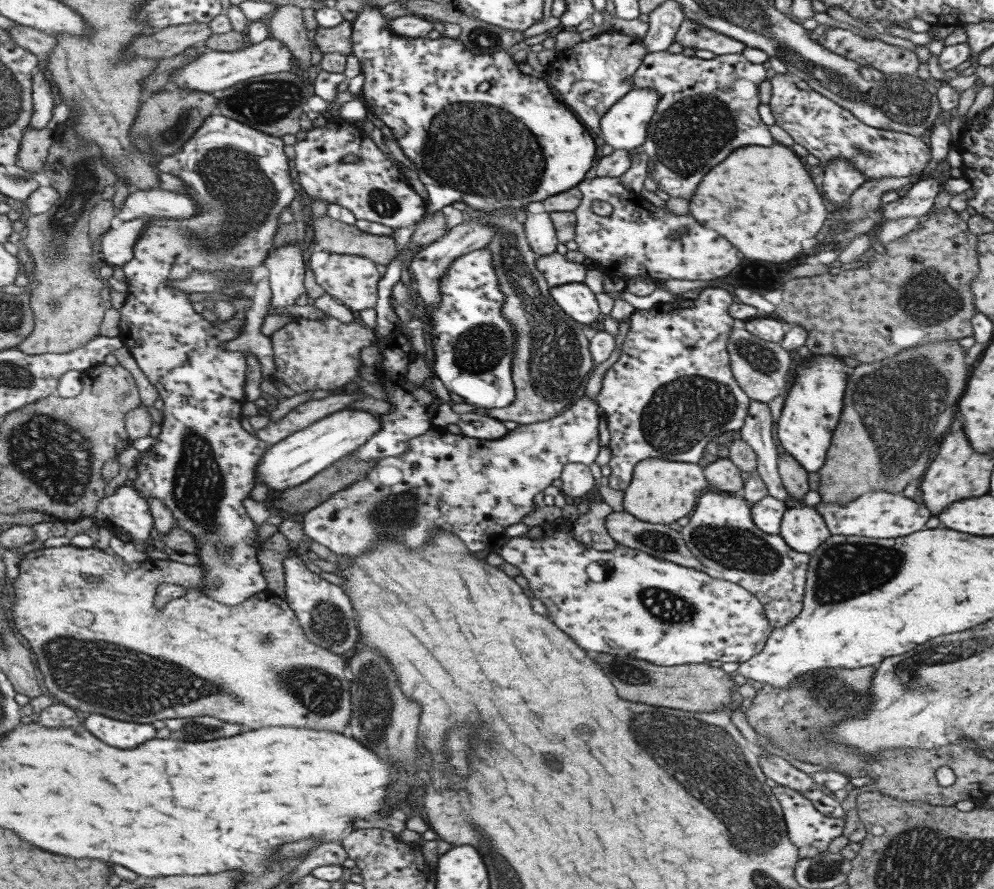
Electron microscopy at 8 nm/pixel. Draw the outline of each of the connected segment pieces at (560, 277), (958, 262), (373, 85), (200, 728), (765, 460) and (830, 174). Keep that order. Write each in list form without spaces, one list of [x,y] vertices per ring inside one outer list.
[[[557,252],[537,256],[534,263],[546,280],[549,289],[569,283],[583,283],[587,268],[583,263],[569,262]]]
[[[949,207],[941,208],[938,211],[929,211],[923,219],[921,226],[914,228],[905,235],[900,236],[893,241],[884,244],[884,253],[872,254],[870,259],[867,259],[860,267],[842,270],[838,274],[831,275],[830,273],[821,273],[810,277],[784,277],[785,283],[781,290],[781,300],[774,306],[772,315],[783,320],[785,323],[798,324],[804,332],[806,332],[806,341],[804,345],[809,349],[811,355],[835,355],[836,357],[846,356],[863,364],[871,362],[879,362],[884,359],[891,358],[895,354],[899,354],[901,350],[909,350],[911,347],[923,345],[925,342],[937,342],[944,340],[959,340],[965,336],[972,336],[972,326],[970,318],[974,313],[972,303],[973,295],[970,291],[971,279],[978,273],[978,258],[976,251],[978,237],[973,234],[967,226],[965,220],[962,220],[959,215]]]
[[[364,3],[359,8],[359,15],[350,24],[350,54],[357,58],[360,72],[364,76],[361,92],[364,98],[364,107],[375,114],[385,126],[389,128],[394,140],[398,143],[403,155],[415,165],[415,173],[419,182],[427,190],[428,199],[424,200],[422,220],[432,217],[452,202],[463,202],[467,212],[513,212],[518,213],[532,202],[541,202],[553,194],[562,193],[575,187],[591,171],[595,159],[595,141],[591,134],[582,125],[580,120],[565,105],[559,104],[553,90],[547,86],[545,80],[531,75],[525,75],[517,69],[517,62],[507,51],[499,50],[493,54],[473,54],[457,39],[440,36],[429,36],[421,39],[403,38],[387,29],[389,19],[383,15],[382,9],[374,4]]]
[[[212,716],[167,718],[163,722],[169,730],[169,738],[185,742],[207,742],[223,736],[235,736],[239,732],[237,724],[229,724]]]
[[[750,400],[745,422],[739,429],[739,436],[753,449],[753,452],[755,453],[756,471],[764,482],[767,495],[772,496],[773,498],[784,502],[786,506],[789,506],[792,504],[792,501],[787,498],[787,492],[783,489],[783,486],[781,486],[781,481],[776,469],[776,460],[779,454],[778,447],[776,447],[773,442],[773,433],[771,432],[773,421],[775,420],[770,416],[768,403]]]
[[[833,159],[822,169],[821,188],[830,213],[836,211],[838,204],[848,202],[850,194],[867,179],[849,161],[843,159]]]

